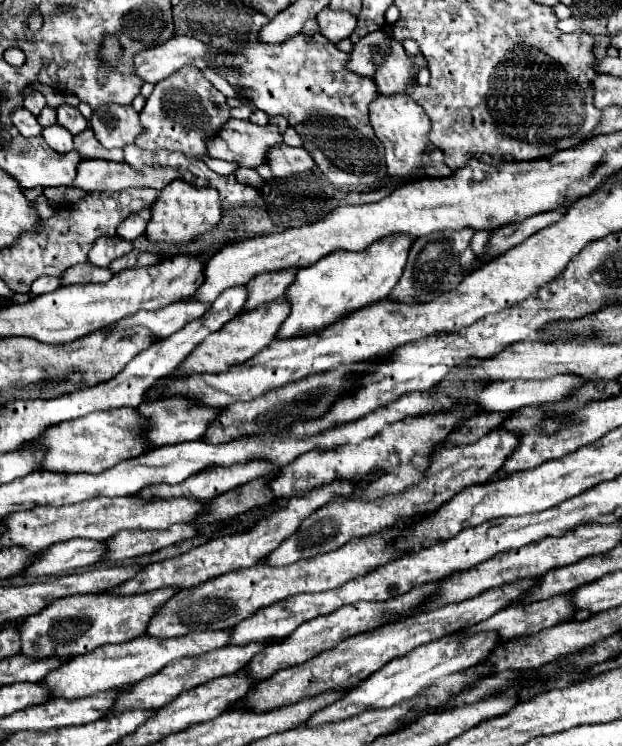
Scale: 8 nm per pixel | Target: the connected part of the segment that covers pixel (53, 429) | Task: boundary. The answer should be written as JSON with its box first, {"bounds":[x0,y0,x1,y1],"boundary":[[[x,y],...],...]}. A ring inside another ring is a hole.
{"bounds":[22,408,146,474],"boundary":[[[118,408],[112,410],[112,414],[108,412],[94,412],[82,418],[74,418],[70,422],[62,422],[58,426],[50,426],[48,430],[42,432],[40,438],[36,438],[36,442],[24,442],[22,448],[28,450],[42,450],[42,468],[50,470],[50,472],[88,472],[88,474],[100,474],[112,466],[116,466],[122,460],[140,456],[146,450],[144,444],[144,430],[140,426],[138,414],[134,412],[134,408]]]}

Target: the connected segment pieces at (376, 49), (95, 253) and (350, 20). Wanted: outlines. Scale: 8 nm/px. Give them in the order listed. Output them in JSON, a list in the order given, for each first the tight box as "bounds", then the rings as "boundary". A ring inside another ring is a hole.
[{"bounds":[346,30,390,78],"boundary":[[[384,30],[370,32],[360,42],[354,44],[354,50],[350,54],[346,68],[360,76],[372,78],[388,54],[390,54],[390,42]]]},{"bounds":[88,236,132,266],"boundary":[[[114,236],[114,238],[98,238],[98,242],[94,242],[90,254],[88,254],[88,262],[94,266],[108,266],[114,258],[128,254],[132,250],[132,244]]]},{"bounds":[318,10,356,42],"boundary":[[[322,10],[318,14],[318,26],[320,26],[320,34],[326,36],[330,42],[340,42],[350,38],[350,34],[356,28],[356,18],[350,12],[336,12],[336,10]]]}]

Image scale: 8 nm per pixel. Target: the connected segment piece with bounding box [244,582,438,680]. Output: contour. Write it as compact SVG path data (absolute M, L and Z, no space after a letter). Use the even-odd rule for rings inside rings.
M438 582L424 584L424 586L412 588L410 592L402 594L398 598L386 600L386 602L358 602L354 606L342 606L342 610L336 610L334 614L326 614L322 618L314 618L312 622L304 622L302 626L298 626L294 630L294 634L290 634L290 636L286 636L286 638L282 638L278 642L266 644L258 654L254 654L254 662L248 662L244 666L244 670L252 678L258 678L258 680L270 678L278 670L302 664L302 662L314 658L316 654L320 654L320 652L324 652L324 650L340 644L342 640L346 640L350 636L356 636L356 634L362 634L366 630L374 630L374 628L382 626L386 622L386 616L392 616L392 614L402 614L404 616L404 614L408 614L412 608L416 608L436 588L438 588Z

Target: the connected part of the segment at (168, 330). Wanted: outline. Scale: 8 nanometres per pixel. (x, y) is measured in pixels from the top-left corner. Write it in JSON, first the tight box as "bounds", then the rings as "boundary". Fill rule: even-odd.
{"bounds":[108,300,210,338],"boundary":[[[194,300],[176,302],[162,310],[154,310],[154,312],[142,310],[138,314],[132,314],[130,318],[122,318],[122,322],[116,322],[108,330],[126,328],[126,326],[144,326],[156,338],[168,338],[170,334],[182,330],[184,324],[200,318],[208,308],[210,308],[210,304],[202,304],[202,302],[194,302]]]}

